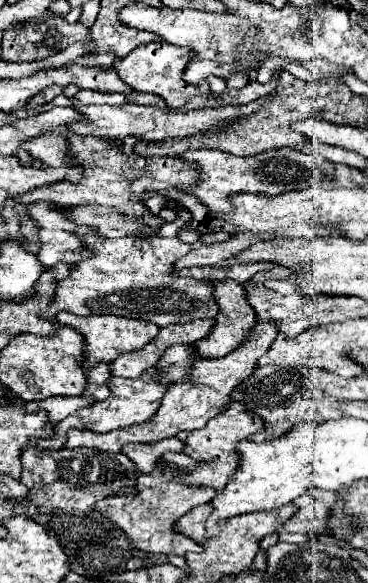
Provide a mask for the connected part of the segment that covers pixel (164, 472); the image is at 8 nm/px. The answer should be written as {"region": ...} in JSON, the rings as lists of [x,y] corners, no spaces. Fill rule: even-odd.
{"region":[[[165,453],[161,461],[155,465],[155,469],[147,475],[139,475],[135,481],[135,493],[121,493],[121,495],[111,495],[105,497],[103,501],[97,501],[97,513],[107,517],[111,523],[115,523],[121,531],[125,531],[127,539],[131,545],[139,551],[145,553],[163,553],[163,555],[187,555],[191,551],[201,551],[201,547],[173,531],[175,521],[191,511],[195,505],[209,503],[215,497],[215,489],[209,487],[189,487],[189,485],[179,485],[179,481],[173,479],[171,463],[181,467],[181,469],[193,469],[195,461],[183,453]]]}

